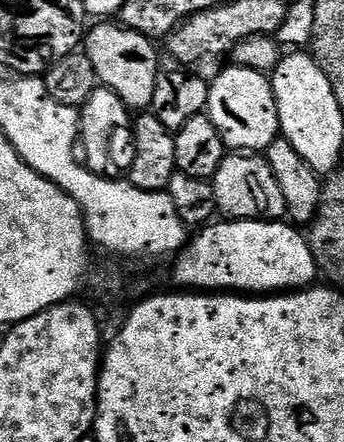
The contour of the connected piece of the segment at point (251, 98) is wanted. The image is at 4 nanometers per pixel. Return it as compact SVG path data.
M231 64L228 70L223 70L209 82L211 91L207 97L206 115L213 120L217 132L221 136L224 147L231 152L265 152L269 144L280 137L279 113L277 100L271 87L271 79L264 71L250 70L238 64Z

